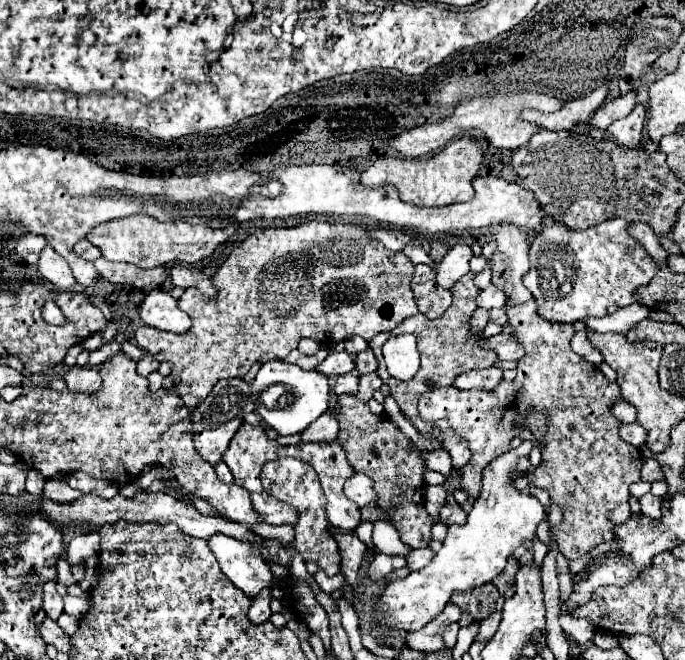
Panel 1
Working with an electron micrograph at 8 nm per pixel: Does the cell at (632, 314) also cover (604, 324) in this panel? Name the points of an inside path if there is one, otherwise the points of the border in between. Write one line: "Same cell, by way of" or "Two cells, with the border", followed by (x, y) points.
Same cell, by way of (618, 323)

